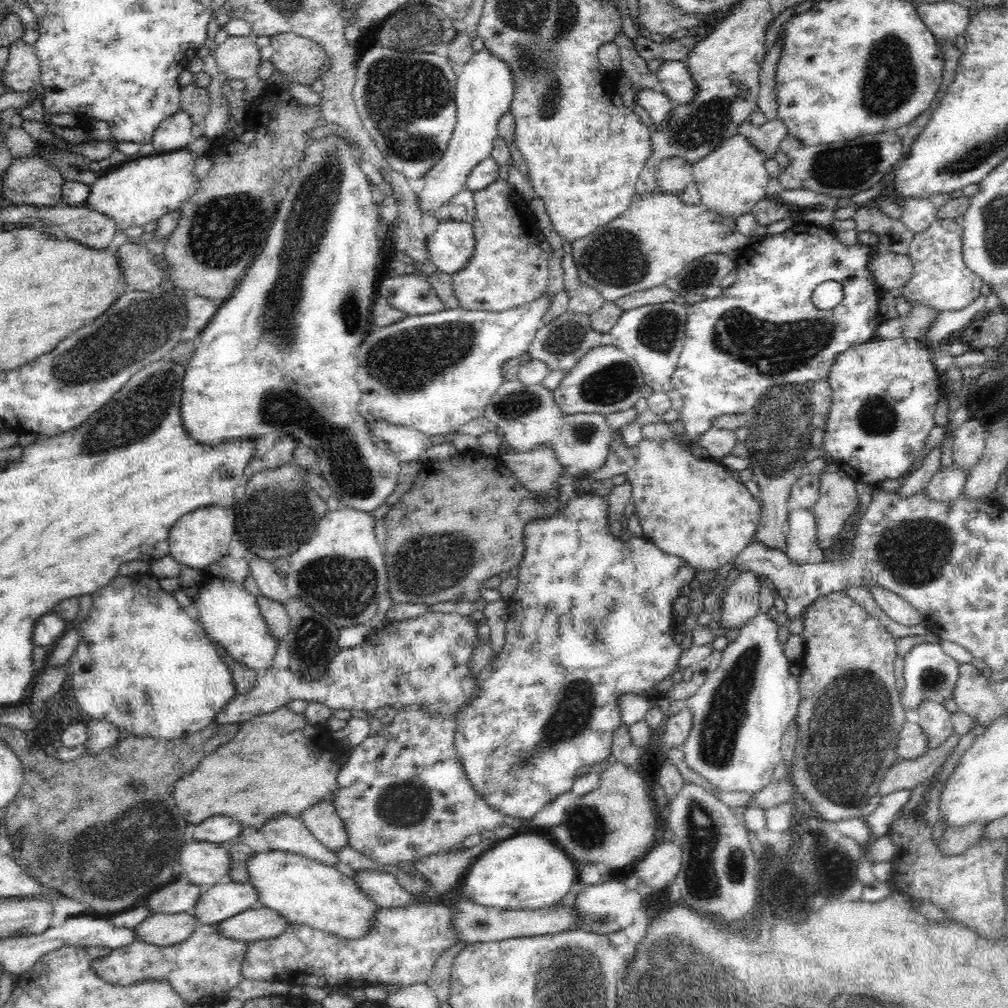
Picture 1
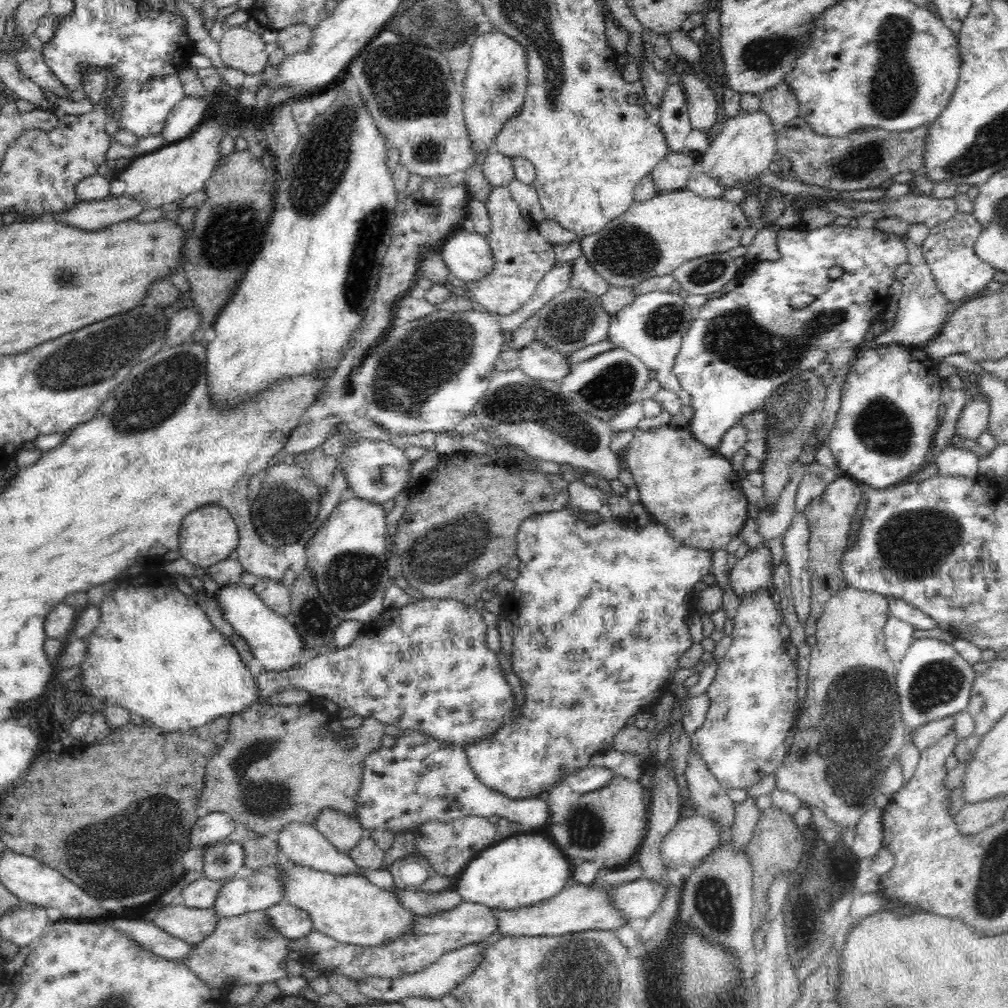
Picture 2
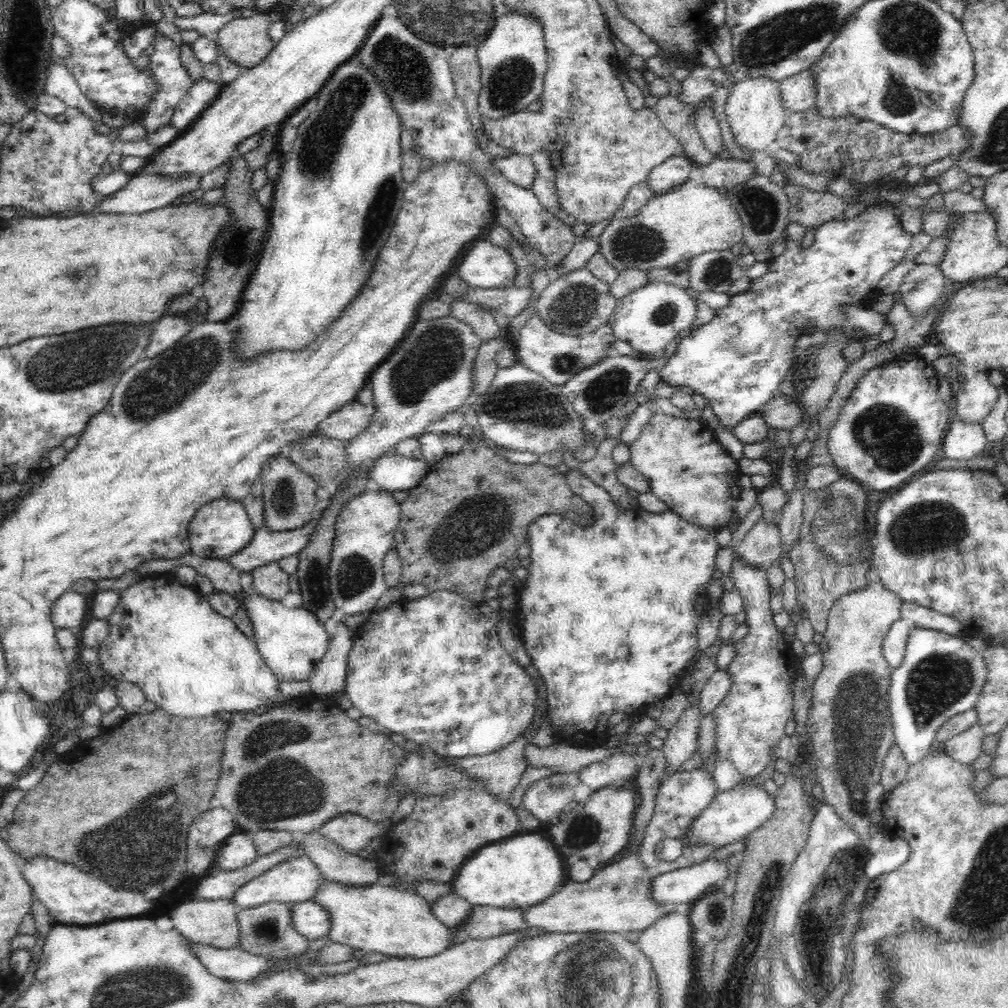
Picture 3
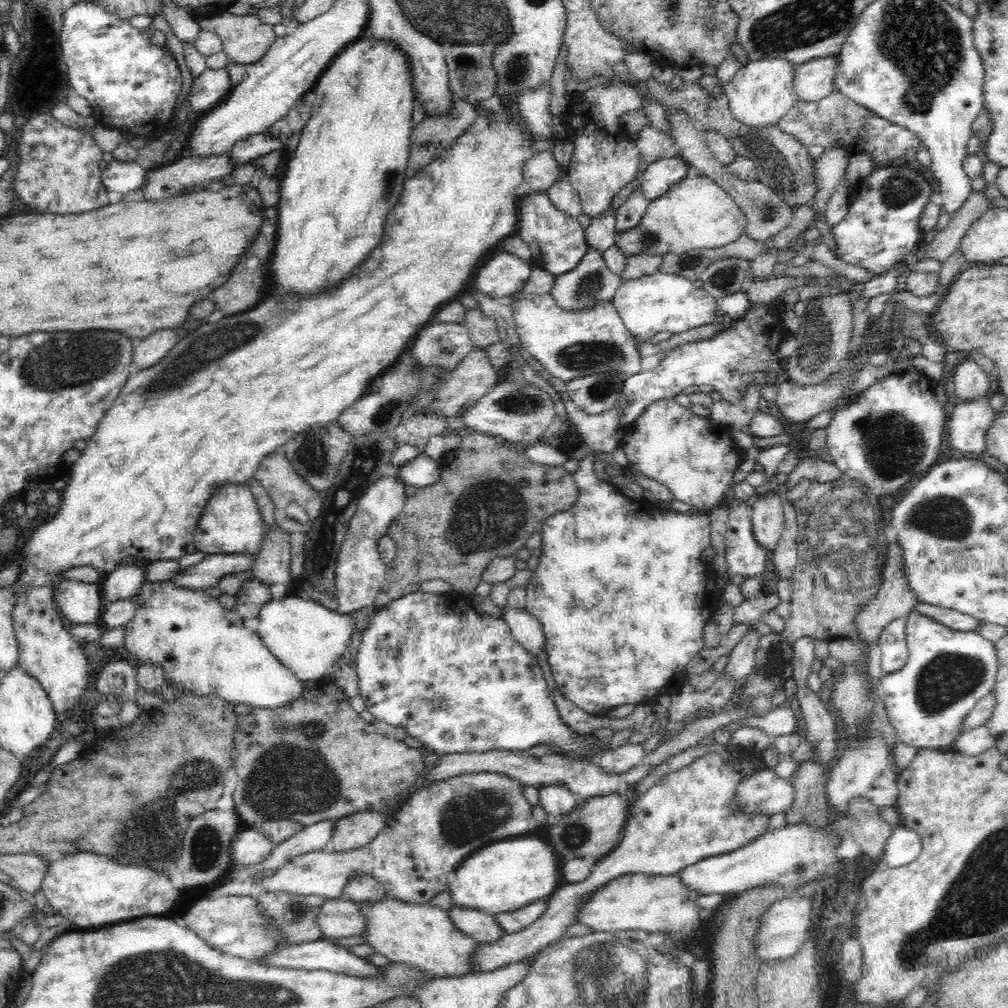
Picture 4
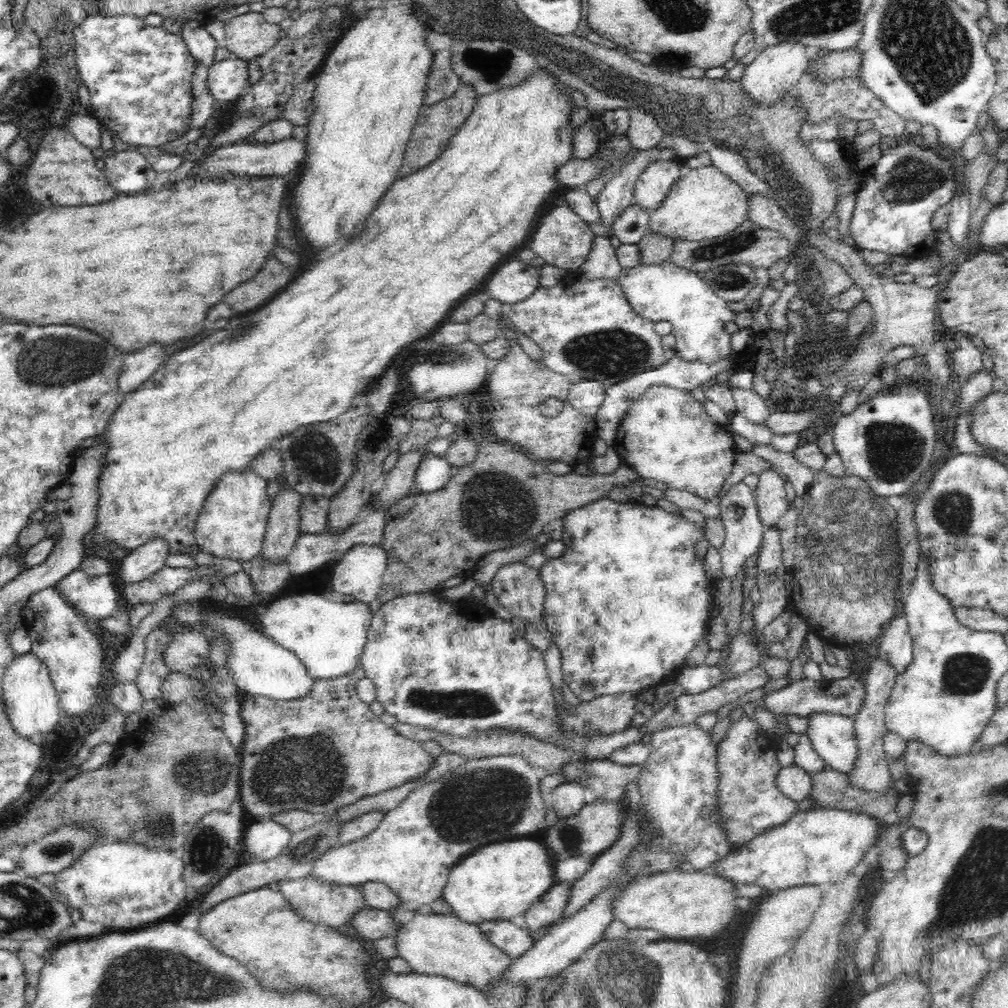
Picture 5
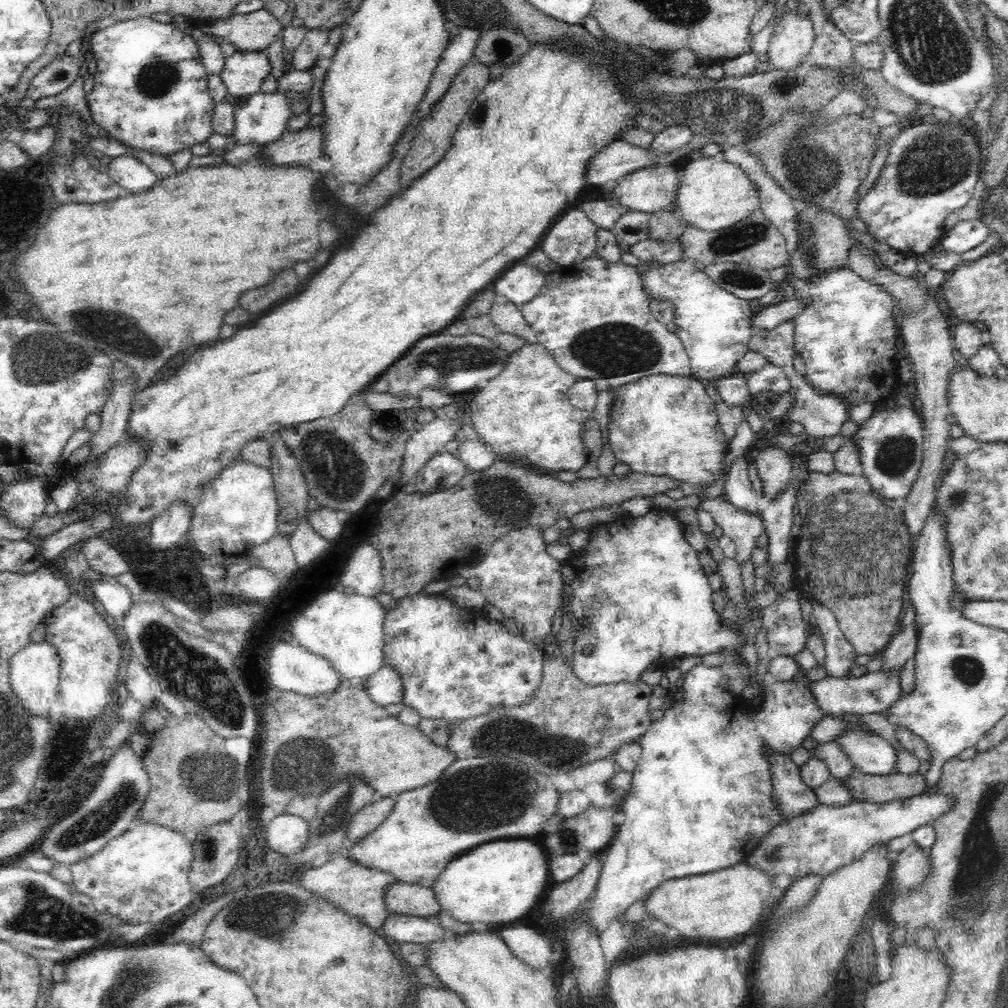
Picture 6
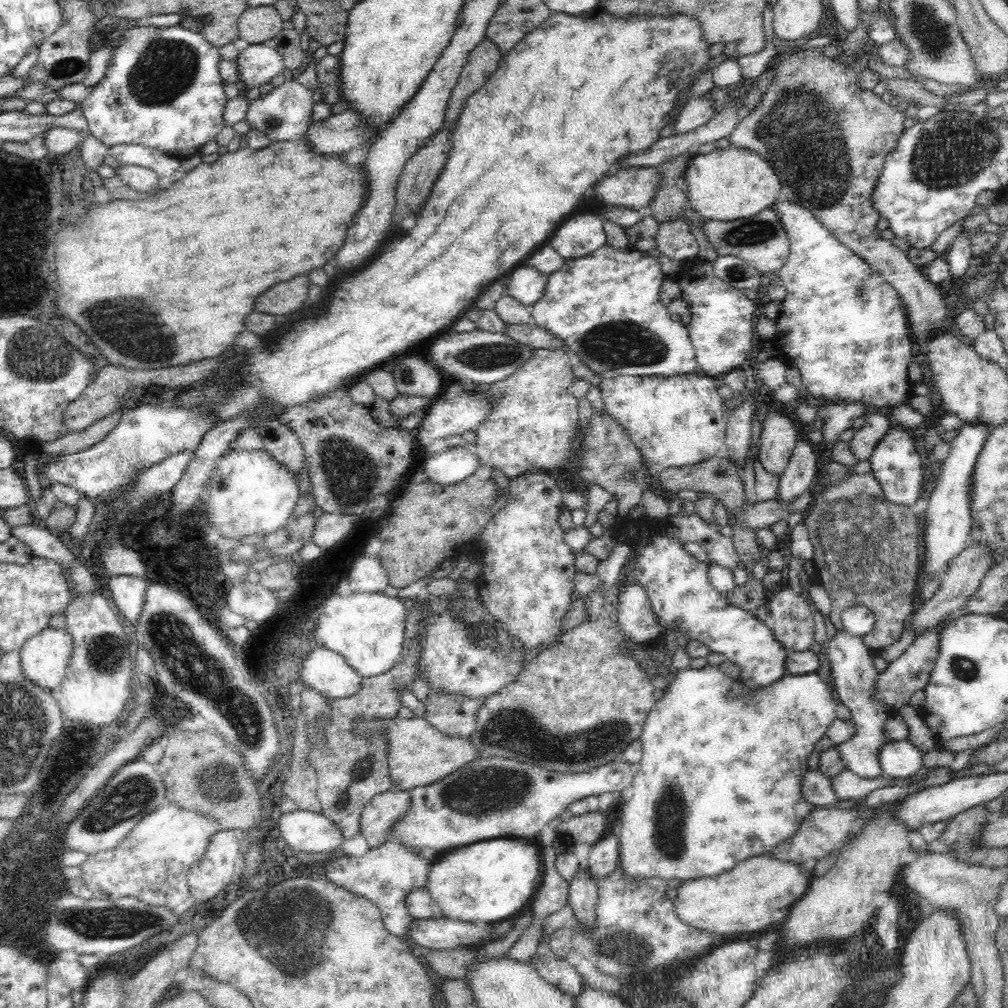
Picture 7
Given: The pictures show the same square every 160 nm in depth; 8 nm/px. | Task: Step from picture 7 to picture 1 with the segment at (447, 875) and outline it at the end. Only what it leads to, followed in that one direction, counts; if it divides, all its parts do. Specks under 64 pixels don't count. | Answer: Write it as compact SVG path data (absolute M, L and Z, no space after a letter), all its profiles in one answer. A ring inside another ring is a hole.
M520 834L498 842L475 859L466 871L464 894L493 909L540 910L553 906L578 885L578 871L557 844L538 834Z

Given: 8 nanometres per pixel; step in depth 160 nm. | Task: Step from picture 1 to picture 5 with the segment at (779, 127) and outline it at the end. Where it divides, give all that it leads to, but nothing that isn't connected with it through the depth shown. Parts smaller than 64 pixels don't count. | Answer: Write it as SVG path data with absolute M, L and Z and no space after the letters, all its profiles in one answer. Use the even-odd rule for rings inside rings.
M855 47L844 51L830 51L820 60L815 60L812 56L809 60L805 72L809 72L813 80L830 82L830 80L836 80L836 78L857 76L862 55Z

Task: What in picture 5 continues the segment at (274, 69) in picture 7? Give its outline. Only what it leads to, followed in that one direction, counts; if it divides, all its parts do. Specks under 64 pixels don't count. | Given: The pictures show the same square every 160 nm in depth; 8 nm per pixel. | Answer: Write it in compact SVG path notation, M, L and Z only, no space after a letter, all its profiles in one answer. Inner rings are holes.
M240 58L214 61L207 71L207 90L217 102L238 100L250 85L247 62Z

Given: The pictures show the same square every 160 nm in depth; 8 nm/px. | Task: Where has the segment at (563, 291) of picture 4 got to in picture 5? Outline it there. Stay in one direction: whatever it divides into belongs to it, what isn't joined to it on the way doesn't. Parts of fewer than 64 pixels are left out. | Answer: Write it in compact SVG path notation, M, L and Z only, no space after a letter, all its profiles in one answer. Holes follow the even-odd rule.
M596 236L590 255L577 271L580 279L592 280L592 278L619 278L622 269L616 259L616 249L612 247L609 238Z

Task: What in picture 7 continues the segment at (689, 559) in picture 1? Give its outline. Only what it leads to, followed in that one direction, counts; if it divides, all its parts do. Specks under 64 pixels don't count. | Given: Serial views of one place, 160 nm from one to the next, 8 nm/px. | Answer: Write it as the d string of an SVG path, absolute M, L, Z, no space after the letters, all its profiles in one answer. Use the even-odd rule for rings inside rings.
M695 372L673 377L616 376L602 378L599 384L605 410L627 432L644 459L644 467L654 470L693 466L708 458L727 456L728 411L723 407L725 398L718 394L717 387L713 377L696 375Z

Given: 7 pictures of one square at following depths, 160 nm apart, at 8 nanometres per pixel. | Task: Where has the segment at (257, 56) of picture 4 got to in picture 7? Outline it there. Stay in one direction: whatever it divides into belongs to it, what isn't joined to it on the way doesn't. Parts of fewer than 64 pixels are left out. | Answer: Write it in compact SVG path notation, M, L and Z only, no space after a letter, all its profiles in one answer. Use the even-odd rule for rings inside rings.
M273 5L247 7L238 20L238 37L250 45L264 43L277 36L283 22Z

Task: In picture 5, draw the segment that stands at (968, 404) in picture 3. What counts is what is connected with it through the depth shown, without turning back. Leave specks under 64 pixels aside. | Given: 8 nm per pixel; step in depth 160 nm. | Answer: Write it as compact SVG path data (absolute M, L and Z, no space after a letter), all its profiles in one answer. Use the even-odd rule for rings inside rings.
M965 336L956 342L957 347L953 354L950 355L951 370L958 376L960 384L965 383L972 374L980 372L982 366L982 353L972 343L972 338Z

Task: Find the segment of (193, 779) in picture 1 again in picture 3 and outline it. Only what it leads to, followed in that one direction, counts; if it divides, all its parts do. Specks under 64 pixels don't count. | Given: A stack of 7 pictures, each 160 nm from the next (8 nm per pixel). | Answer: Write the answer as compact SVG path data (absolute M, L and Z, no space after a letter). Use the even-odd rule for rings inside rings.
M306 694L305 696L294 699L289 702L276 704L266 713L254 714L252 711L232 713L229 727L226 731L226 740L224 740L224 752L220 759L220 772L218 782L211 798L211 808L218 806L225 808L233 814L236 825L245 828L246 832L256 832L259 830L284 830L294 832L294 830L302 830L302 832L316 831L324 823L332 820L332 818L344 813L359 814L371 822L378 820L386 820L396 810L396 806L402 798L399 794L399 788L393 790L397 785L393 778L393 768L404 760L405 749L389 740L389 735L376 732L370 729L364 729L359 723L350 719L344 710L338 707L337 699L334 697L318 697L317 695Z

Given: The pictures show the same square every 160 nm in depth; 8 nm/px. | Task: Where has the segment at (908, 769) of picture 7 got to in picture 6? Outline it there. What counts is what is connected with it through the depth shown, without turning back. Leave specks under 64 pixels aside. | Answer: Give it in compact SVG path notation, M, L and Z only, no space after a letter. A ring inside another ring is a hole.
M848 729L843 733L833 744L847 754L856 770L874 775L895 772L896 751L886 739L862 729Z

